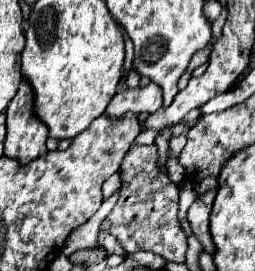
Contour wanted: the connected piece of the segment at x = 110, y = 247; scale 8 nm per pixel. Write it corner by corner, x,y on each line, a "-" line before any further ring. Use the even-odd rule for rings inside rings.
100,233
100,243
104,245
104,249
108,251
108,255
128,255
120,245
118,245
118,241
114,241
114,237
110,237
110,233

